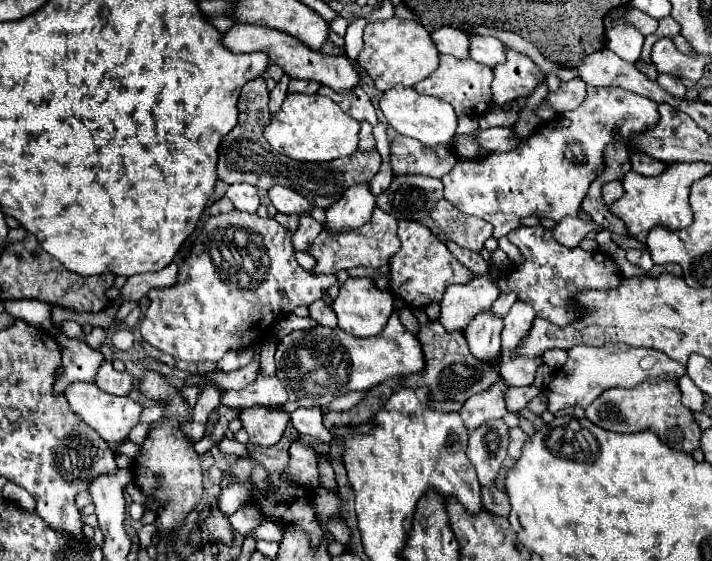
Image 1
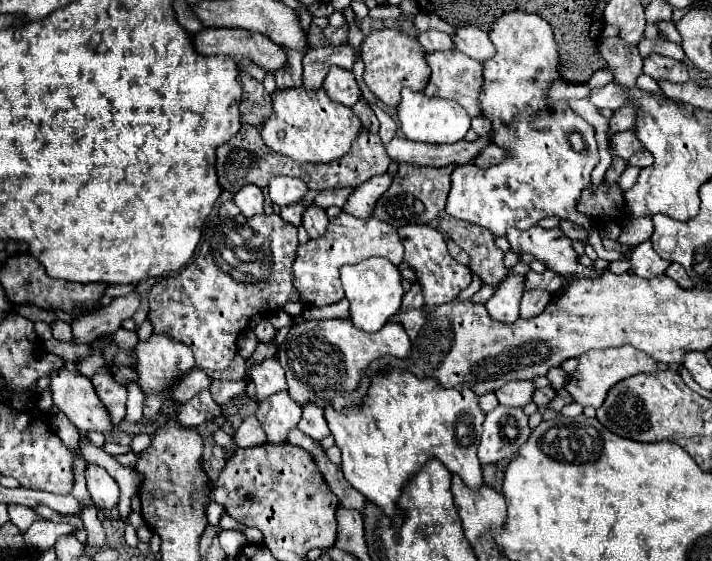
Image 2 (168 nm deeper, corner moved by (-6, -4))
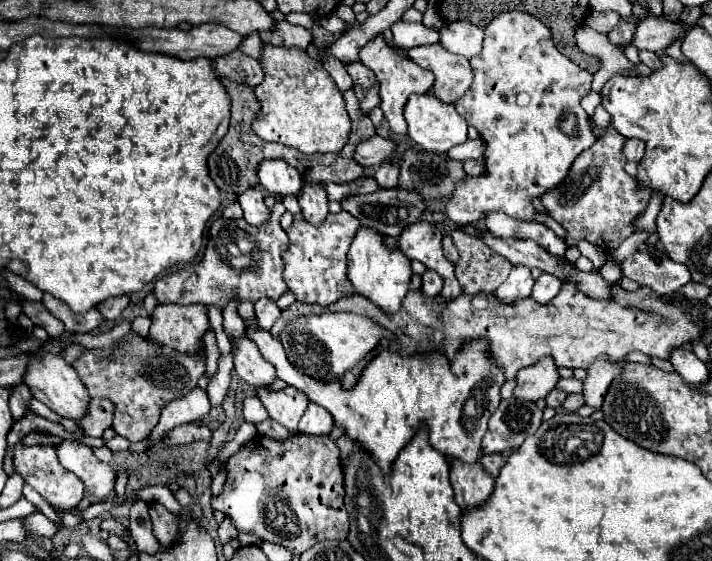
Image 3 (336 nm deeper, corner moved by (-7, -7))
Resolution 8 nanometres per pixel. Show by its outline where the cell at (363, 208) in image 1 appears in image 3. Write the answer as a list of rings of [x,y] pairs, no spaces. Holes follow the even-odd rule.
[[[384,162],[382,166],[378,166],[378,170],[374,172],[376,182],[380,184],[380,188],[394,188],[398,182],[398,174],[400,174],[400,166],[394,162]]]

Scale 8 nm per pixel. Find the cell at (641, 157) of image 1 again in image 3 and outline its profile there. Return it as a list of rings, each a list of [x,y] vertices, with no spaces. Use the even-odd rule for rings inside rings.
[[[626,140],[624,144],[624,156],[626,160],[634,160],[634,162],[640,162],[642,156],[644,156],[644,144],[638,142],[638,140]]]

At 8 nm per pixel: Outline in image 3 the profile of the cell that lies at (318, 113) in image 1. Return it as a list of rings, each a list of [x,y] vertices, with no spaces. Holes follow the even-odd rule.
[[[264,44],[262,68],[264,82],[254,88],[262,104],[258,118],[252,122],[254,132],[266,142],[278,142],[304,154],[336,154],[336,150],[342,150],[348,142],[350,118],[342,92],[328,78],[324,66],[306,52]]]

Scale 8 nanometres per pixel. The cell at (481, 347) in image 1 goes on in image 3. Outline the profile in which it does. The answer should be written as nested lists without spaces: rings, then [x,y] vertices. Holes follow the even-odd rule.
[[[514,266],[508,278],[504,280],[504,284],[500,284],[500,288],[494,294],[500,302],[514,302],[520,298],[528,298],[532,292],[532,284],[534,278],[530,270],[524,266]]]

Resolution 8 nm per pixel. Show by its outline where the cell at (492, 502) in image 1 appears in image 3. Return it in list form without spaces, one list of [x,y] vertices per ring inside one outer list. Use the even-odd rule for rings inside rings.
[[[490,454],[490,456],[482,456],[482,458],[480,458],[480,464],[484,466],[484,470],[486,470],[492,478],[496,478],[498,472],[500,472],[500,468],[502,468],[502,464],[504,464],[504,458],[498,456],[498,454]]]

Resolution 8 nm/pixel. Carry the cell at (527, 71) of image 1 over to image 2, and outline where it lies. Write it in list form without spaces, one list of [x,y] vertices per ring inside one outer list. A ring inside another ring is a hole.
[[[509,11],[495,19],[489,31],[489,39],[495,45],[495,55],[483,61],[483,85],[479,95],[479,107],[483,115],[491,121],[493,143],[505,149],[505,157],[499,165],[493,165],[489,169],[477,169],[475,165],[459,165],[451,173],[451,191],[447,197],[445,211],[455,219],[481,225],[501,237],[505,237],[509,227],[529,229],[537,225],[539,219],[551,215],[573,221],[587,231],[593,229],[593,223],[589,219],[583,219],[583,215],[575,211],[575,203],[579,201],[583,187],[591,183],[591,171],[599,161],[595,131],[589,123],[585,123],[573,112],[565,100],[547,99],[547,89],[553,85],[553,81],[563,81],[559,73],[561,59],[557,53],[557,43],[551,25],[541,15]]]

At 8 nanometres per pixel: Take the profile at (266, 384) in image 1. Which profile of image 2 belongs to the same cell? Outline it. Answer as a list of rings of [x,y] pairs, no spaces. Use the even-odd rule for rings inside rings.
[[[275,357],[263,359],[257,365],[251,365],[249,371],[247,371],[247,377],[255,383],[259,401],[267,399],[269,395],[273,395],[277,391],[285,391],[287,389],[283,367],[279,367],[279,361]]]

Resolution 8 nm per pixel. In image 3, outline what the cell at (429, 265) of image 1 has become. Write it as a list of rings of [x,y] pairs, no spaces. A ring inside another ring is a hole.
[[[422,220],[422,222],[408,226],[400,234],[398,246],[410,260],[418,260],[426,268],[436,270],[442,276],[442,280],[444,280],[444,288],[440,292],[442,298],[452,300],[462,294],[456,274],[454,274],[454,264],[444,258],[442,232],[434,224]]]

